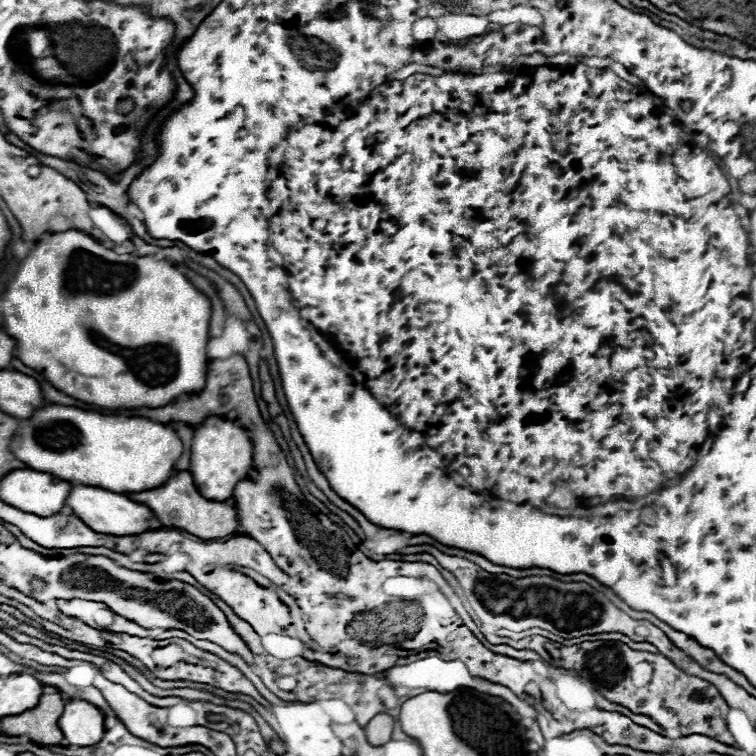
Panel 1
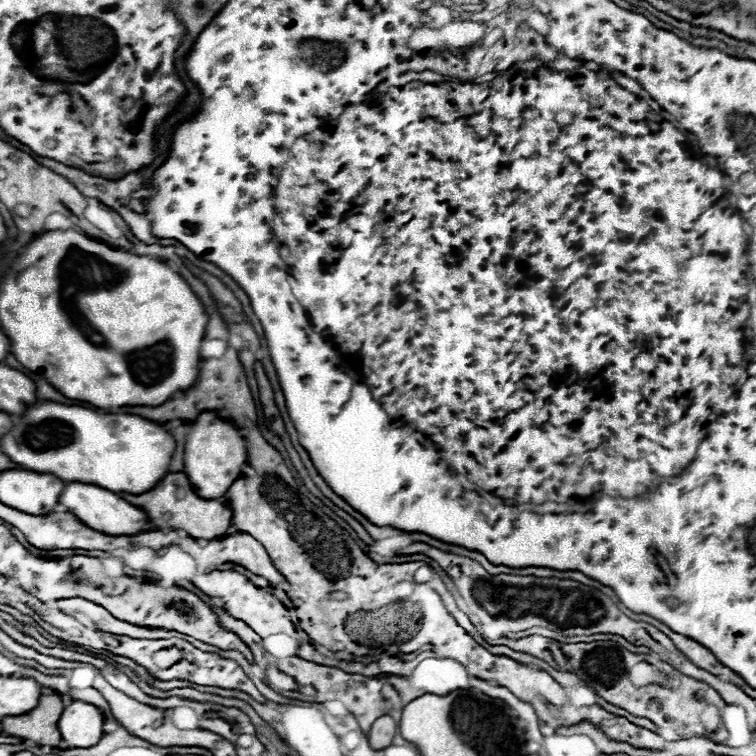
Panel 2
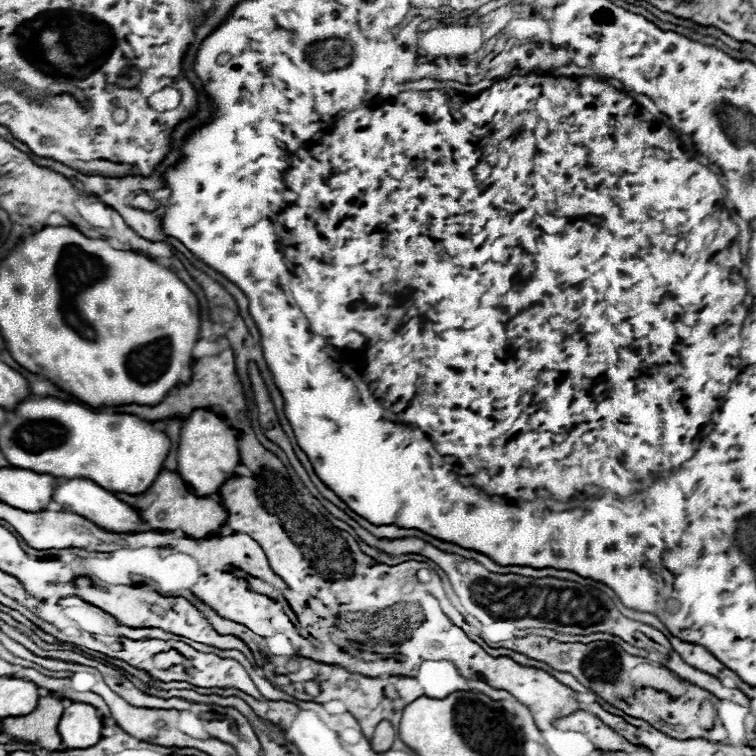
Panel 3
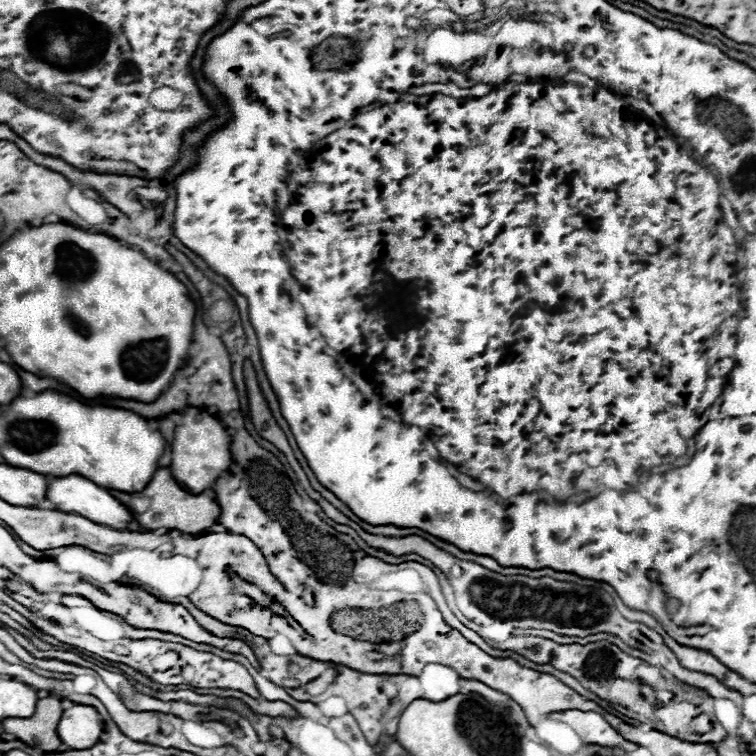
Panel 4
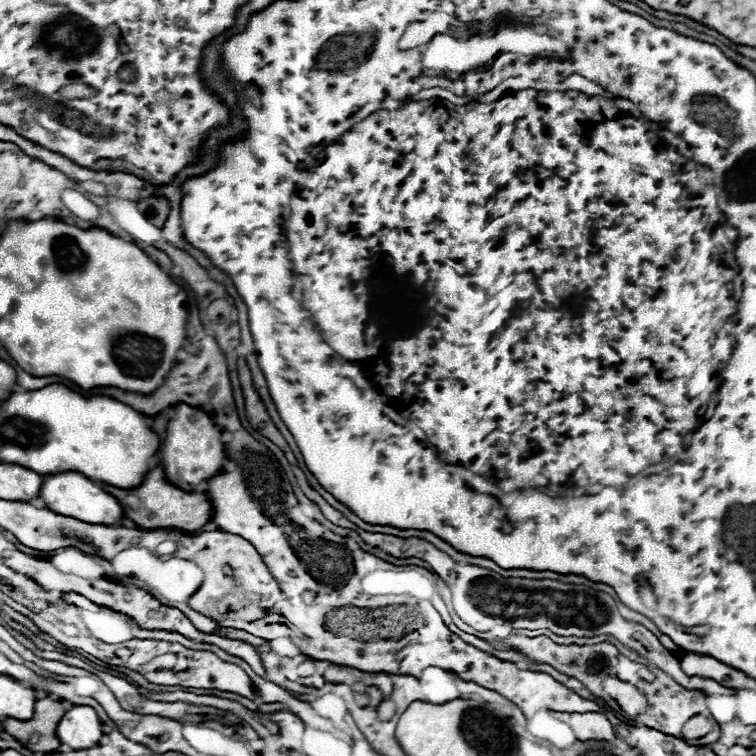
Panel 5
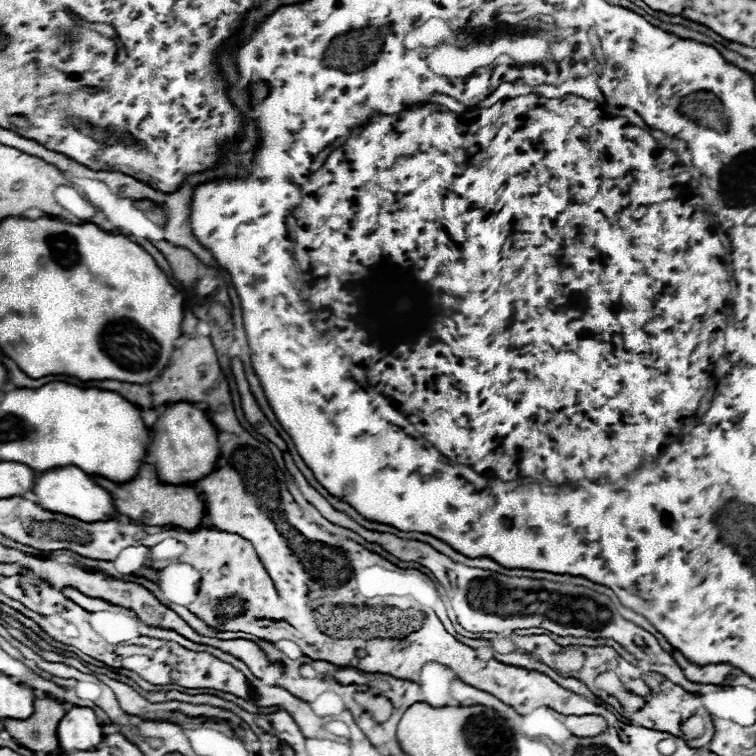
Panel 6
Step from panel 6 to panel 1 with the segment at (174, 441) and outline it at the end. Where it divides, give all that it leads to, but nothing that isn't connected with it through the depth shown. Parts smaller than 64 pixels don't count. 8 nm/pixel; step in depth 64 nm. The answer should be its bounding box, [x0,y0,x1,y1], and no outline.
[190,416,254,502]

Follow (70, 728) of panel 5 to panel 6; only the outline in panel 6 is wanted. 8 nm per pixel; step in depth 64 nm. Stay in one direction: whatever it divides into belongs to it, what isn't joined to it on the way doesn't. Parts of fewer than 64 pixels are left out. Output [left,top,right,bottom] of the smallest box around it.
[58,706,102,752]

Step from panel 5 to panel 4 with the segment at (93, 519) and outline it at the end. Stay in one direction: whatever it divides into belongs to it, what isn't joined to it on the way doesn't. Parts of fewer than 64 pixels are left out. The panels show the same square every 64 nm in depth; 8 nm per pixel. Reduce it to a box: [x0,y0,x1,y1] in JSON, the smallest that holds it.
[46,474,136,528]

